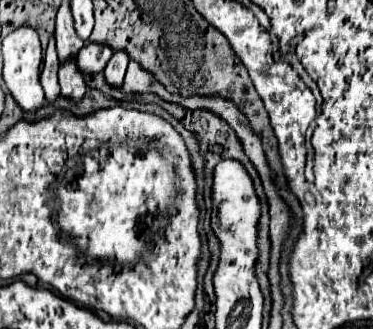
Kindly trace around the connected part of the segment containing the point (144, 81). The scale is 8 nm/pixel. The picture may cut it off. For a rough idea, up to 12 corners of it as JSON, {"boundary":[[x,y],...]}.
{"boundary":[[137,62],[127,68],[123,92],[153,92],[165,102],[175,102],[149,72]]}

